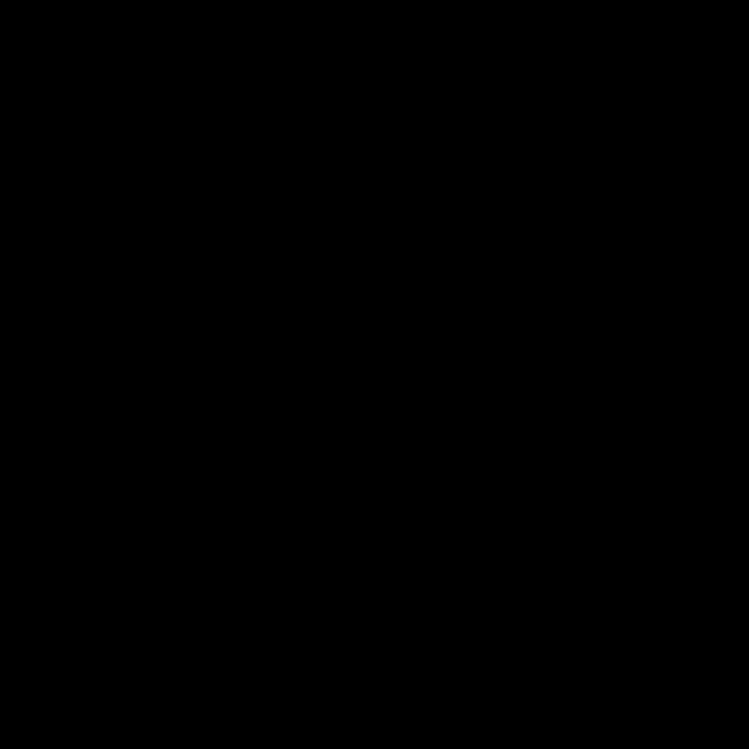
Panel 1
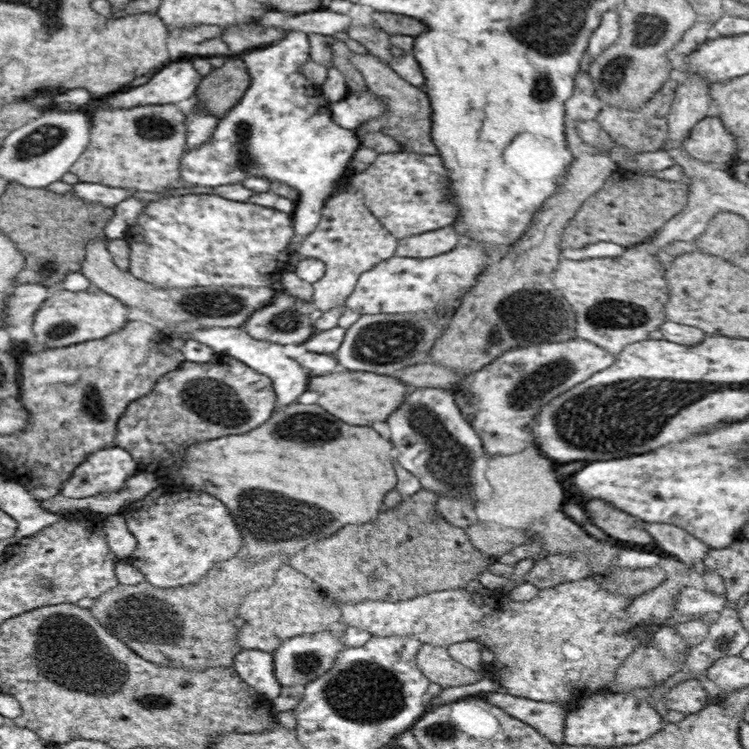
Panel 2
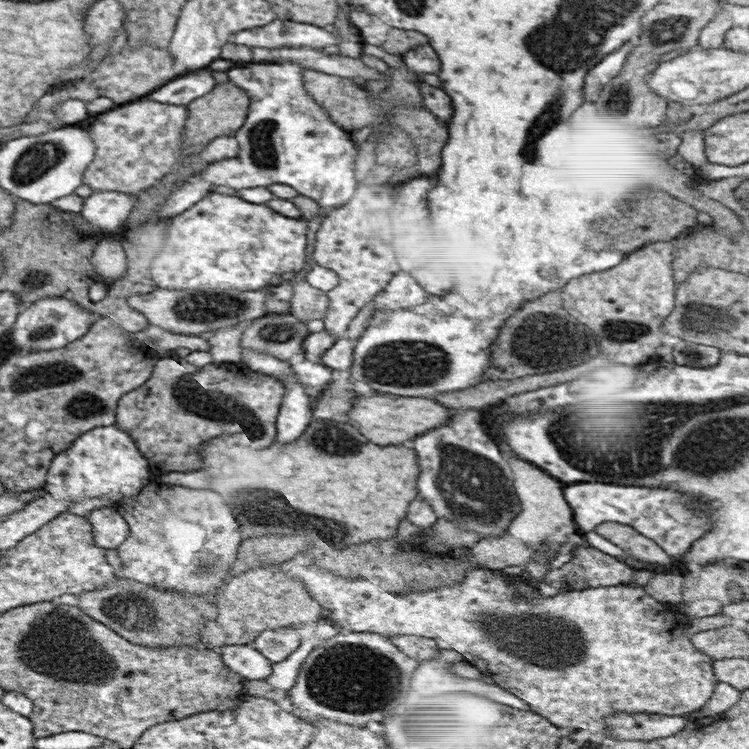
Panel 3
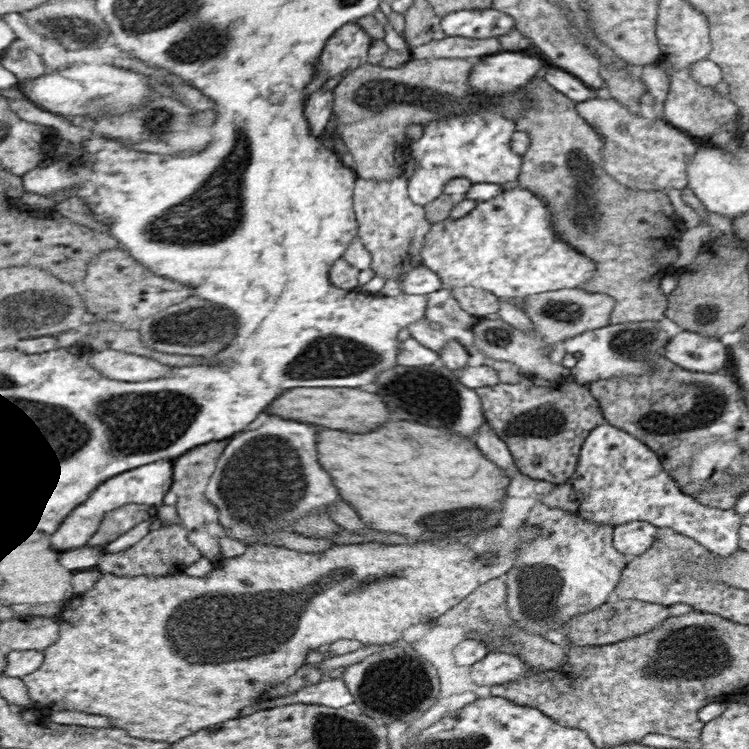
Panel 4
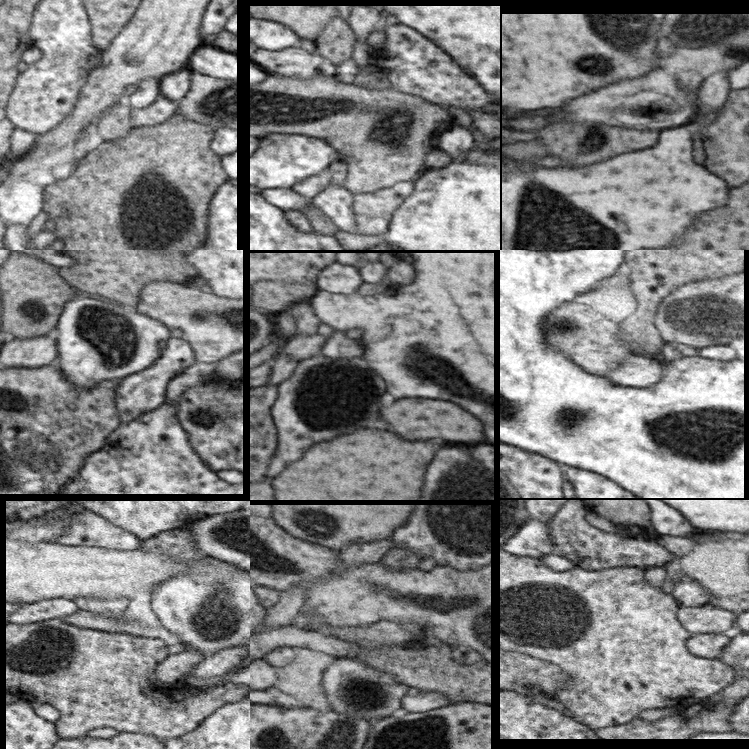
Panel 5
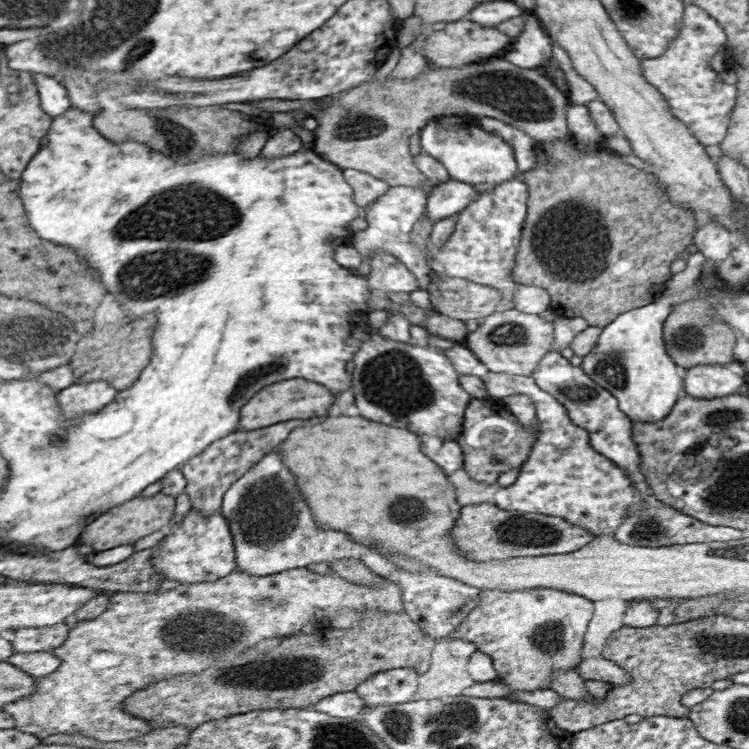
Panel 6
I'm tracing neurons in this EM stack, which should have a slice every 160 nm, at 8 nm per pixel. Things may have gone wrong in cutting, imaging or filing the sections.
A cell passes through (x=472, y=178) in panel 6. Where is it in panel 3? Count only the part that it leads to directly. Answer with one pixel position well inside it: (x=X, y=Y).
(x=287, y=140)

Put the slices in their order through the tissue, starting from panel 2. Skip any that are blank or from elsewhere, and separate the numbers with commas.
2, 3, 4, 5, 6

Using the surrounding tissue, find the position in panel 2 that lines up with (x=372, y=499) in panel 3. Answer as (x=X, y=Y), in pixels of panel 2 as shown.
(x=361, y=484)

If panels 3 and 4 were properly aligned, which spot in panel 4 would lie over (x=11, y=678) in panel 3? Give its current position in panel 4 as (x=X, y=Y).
(x=726, y=687)

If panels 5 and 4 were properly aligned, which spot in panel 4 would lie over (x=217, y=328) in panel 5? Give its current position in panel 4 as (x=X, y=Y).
(x=528, y=343)

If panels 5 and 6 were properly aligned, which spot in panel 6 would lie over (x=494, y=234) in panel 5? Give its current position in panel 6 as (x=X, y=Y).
(x=253, y=208)

